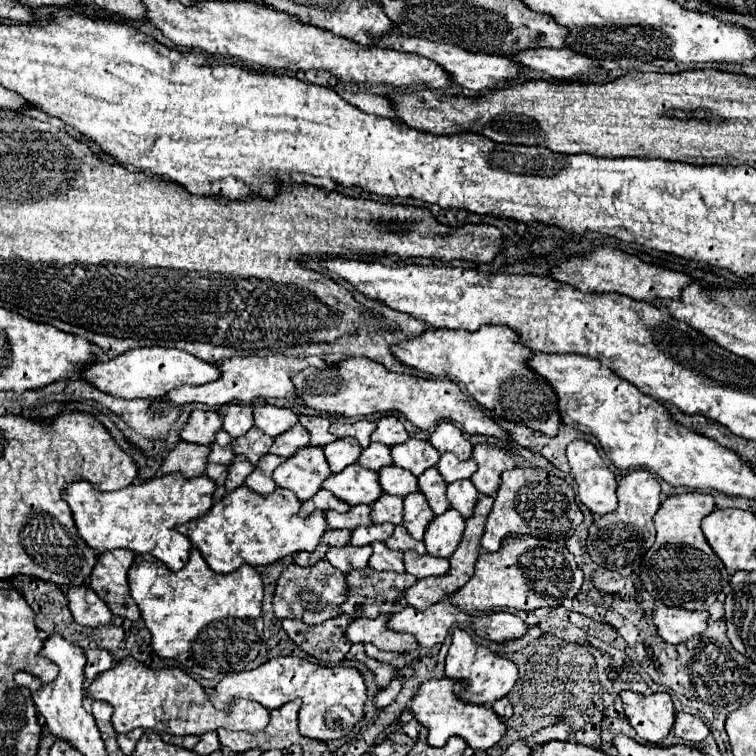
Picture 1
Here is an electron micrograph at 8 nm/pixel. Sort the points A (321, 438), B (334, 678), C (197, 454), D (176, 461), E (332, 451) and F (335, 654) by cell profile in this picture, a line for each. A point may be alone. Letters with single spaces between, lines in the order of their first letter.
A
B
C D
E
F

